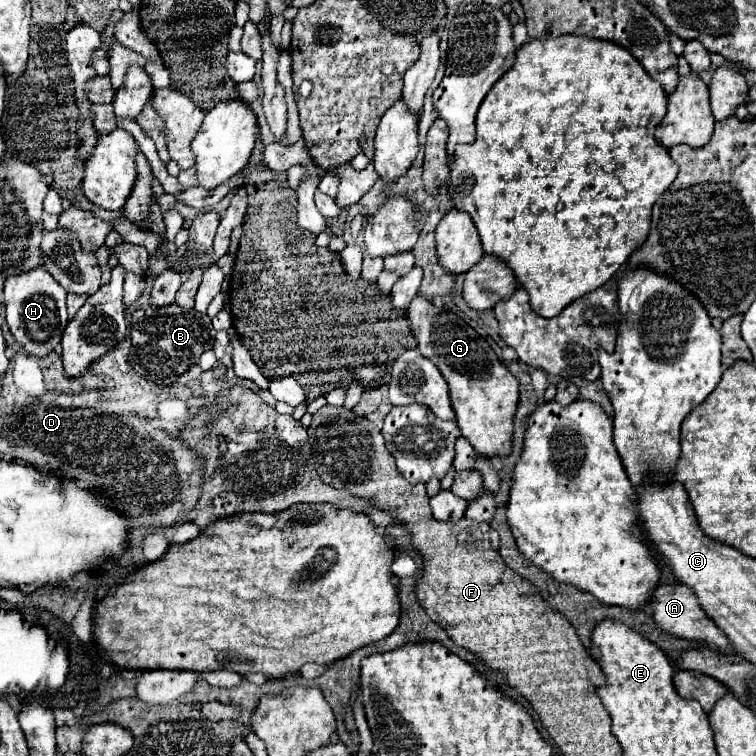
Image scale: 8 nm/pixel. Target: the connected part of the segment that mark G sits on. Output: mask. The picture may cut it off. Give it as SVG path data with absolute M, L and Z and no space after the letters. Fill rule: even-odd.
M417 295L407 309L407 321L409 321L409 327L415 335L415 339L417 339L417 351L423 353L423 357L431 359L439 367L439 371L443 373L445 381L449 383L449 397L451 397L451 405L455 409L455 417L457 417L457 425L461 429L461 435L473 445L473 449L479 455L485 455L485 457L507 455L511 449L511 431L513 431L511 421L515 415L517 401L519 401L517 379L497 359L497 355L489 347L489 343L473 327L469 327L463 319L459 319L455 311L435 307L429 299Z

